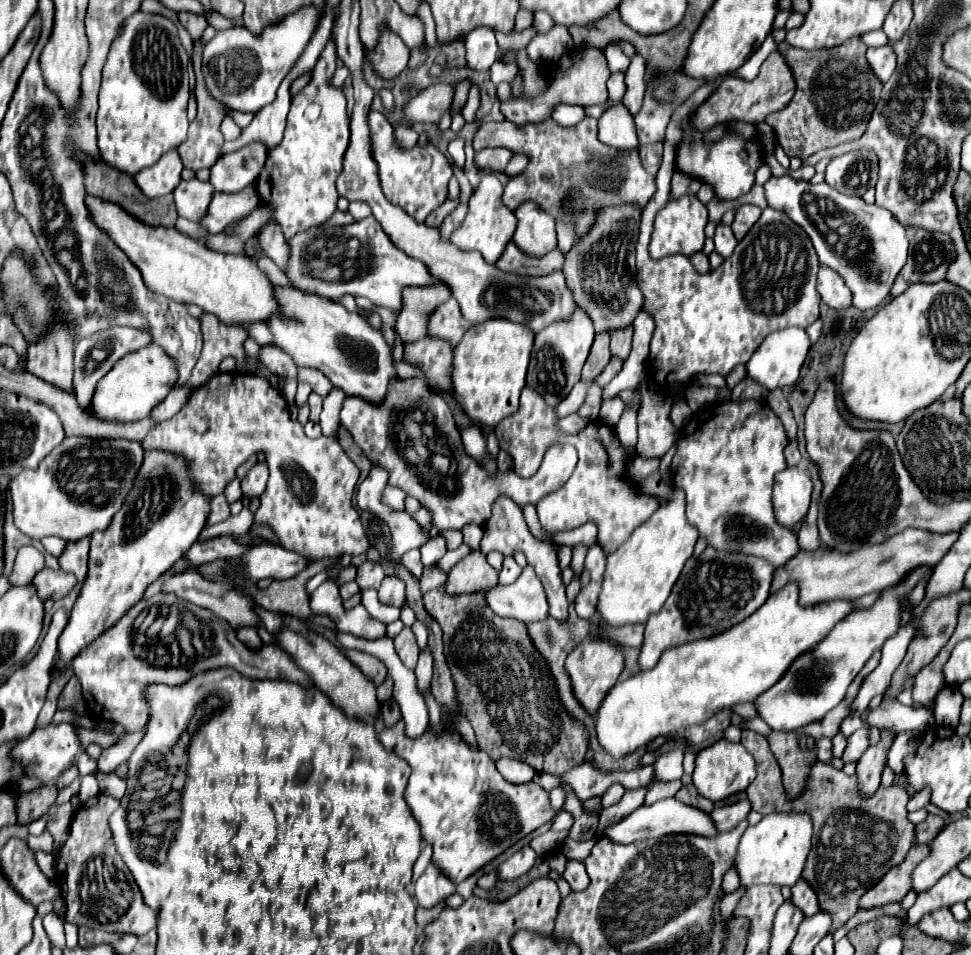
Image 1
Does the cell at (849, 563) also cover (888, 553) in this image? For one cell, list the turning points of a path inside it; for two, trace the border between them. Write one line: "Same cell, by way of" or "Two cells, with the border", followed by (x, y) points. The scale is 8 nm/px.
Same cell, by way of (868, 556)

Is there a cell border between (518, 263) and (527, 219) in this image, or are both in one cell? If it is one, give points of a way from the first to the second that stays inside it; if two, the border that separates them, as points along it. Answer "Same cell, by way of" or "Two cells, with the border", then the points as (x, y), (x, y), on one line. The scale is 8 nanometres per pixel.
Two cells, with the border (512, 241), (520, 249), (520, 252), (531, 257), (545, 256), (545, 253), (550, 253), (551, 249), (557, 247)

